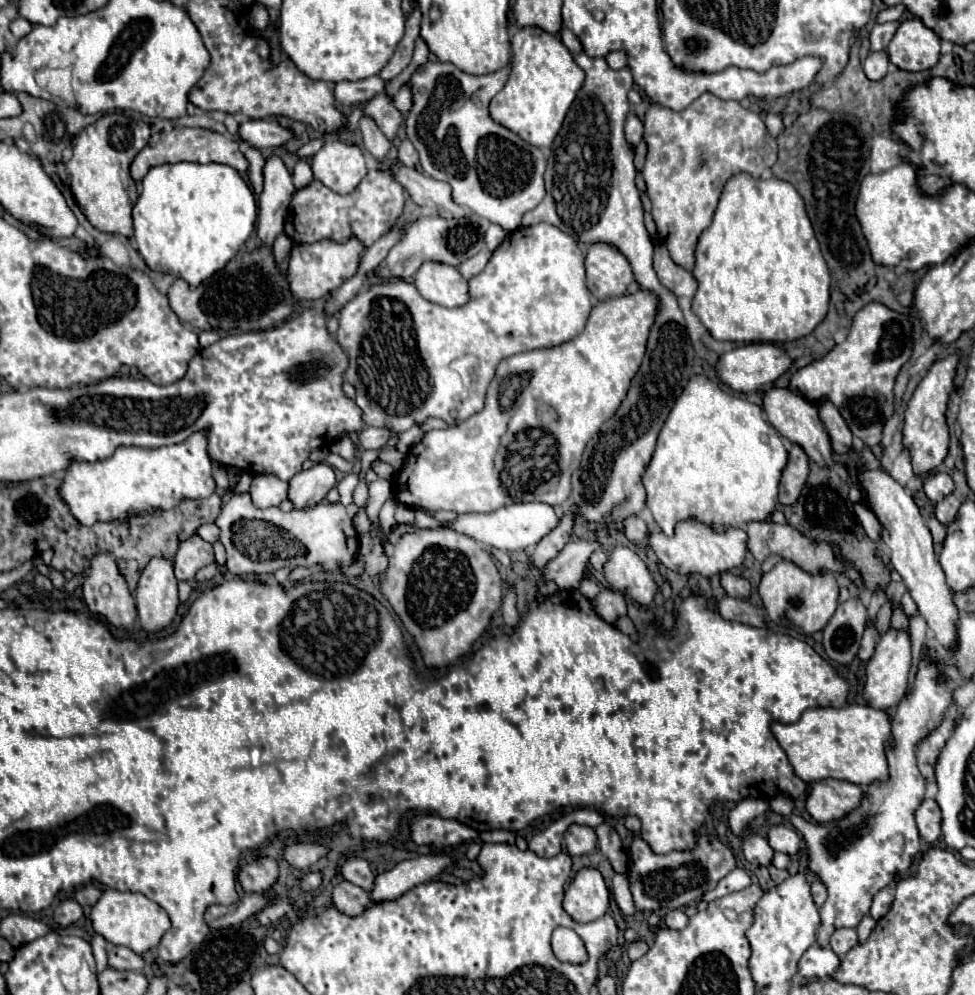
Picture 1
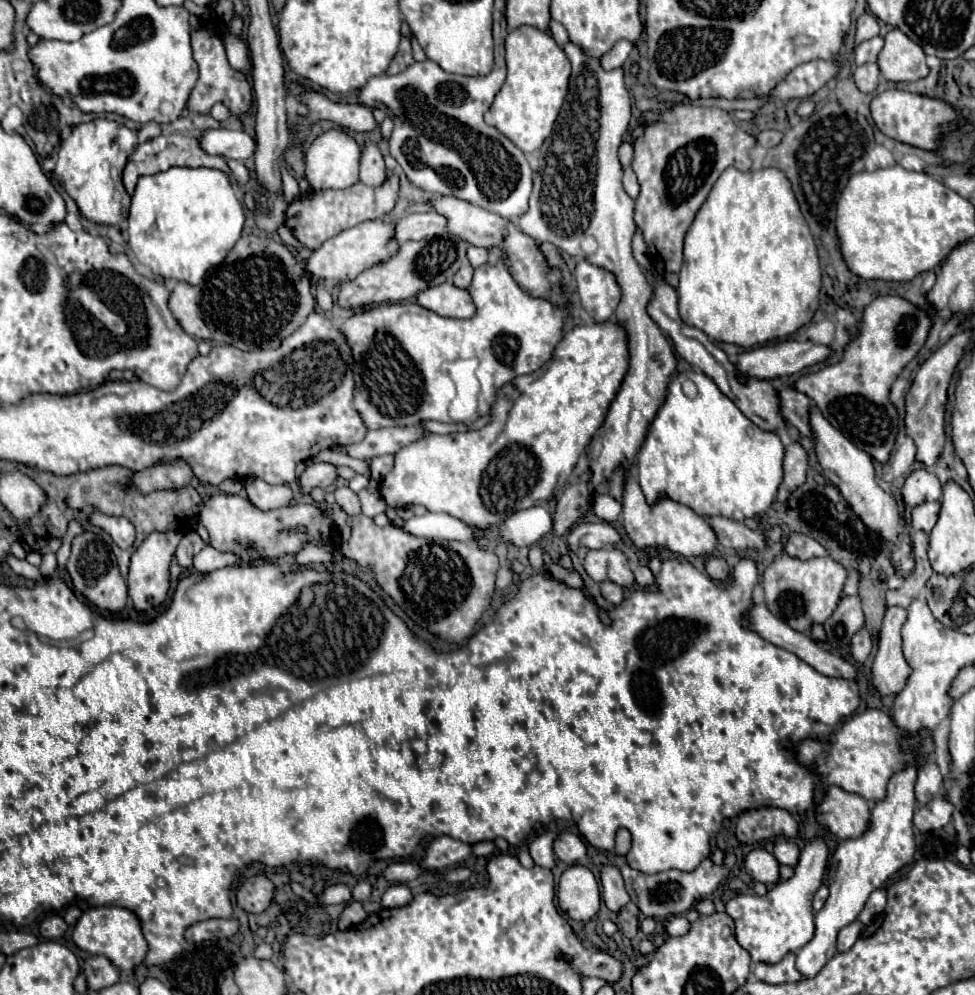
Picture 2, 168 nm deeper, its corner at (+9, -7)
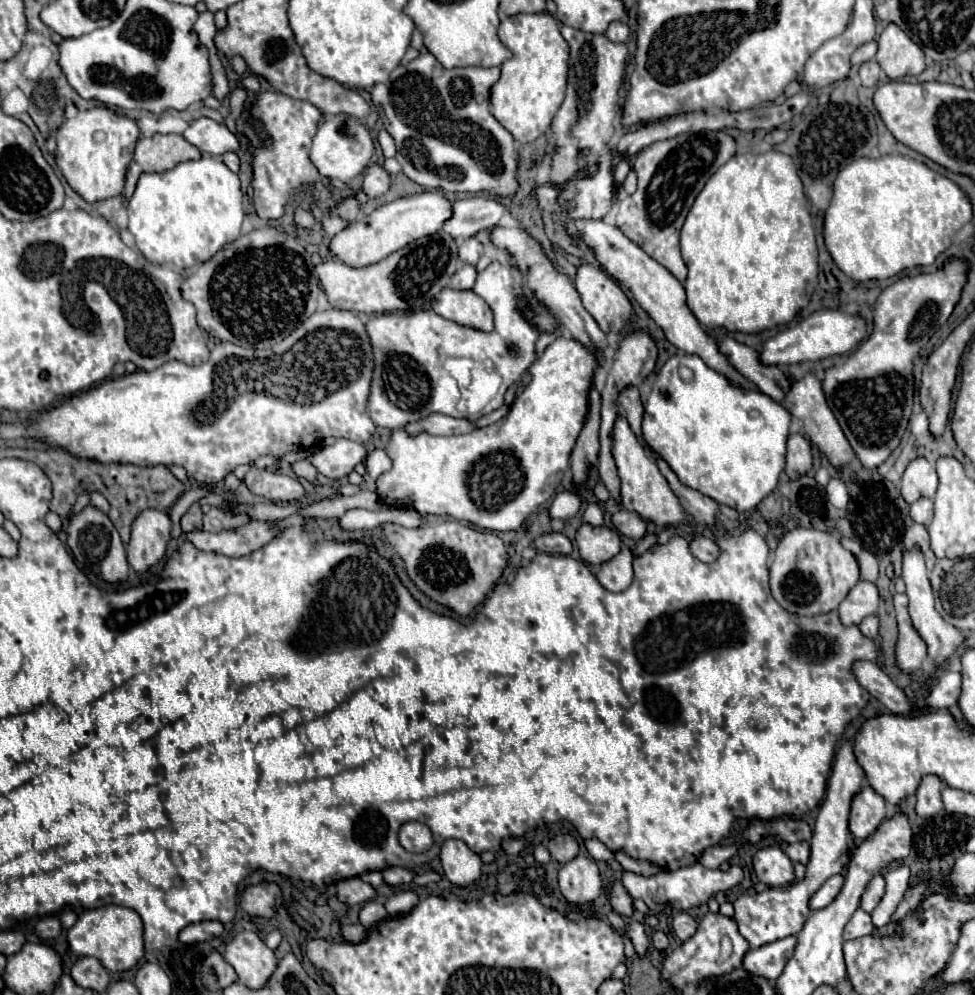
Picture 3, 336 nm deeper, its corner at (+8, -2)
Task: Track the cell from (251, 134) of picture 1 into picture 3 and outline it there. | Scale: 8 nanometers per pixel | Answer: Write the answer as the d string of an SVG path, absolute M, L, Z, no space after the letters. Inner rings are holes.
M199 118L189 124L183 132L183 138L193 144L203 154L221 156L225 152L235 152L239 148L237 138L227 130L227 126L217 124L211 118Z

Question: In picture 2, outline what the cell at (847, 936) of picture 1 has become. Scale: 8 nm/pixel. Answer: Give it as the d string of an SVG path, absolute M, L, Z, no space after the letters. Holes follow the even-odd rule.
M854 921L854 923L846 925L846 927L838 933L838 945L836 945L836 949L838 949L840 953L848 951L848 949L856 943L856 939L858 939L858 935L860 935L862 927L864 927L864 925L862 925L860 921Z

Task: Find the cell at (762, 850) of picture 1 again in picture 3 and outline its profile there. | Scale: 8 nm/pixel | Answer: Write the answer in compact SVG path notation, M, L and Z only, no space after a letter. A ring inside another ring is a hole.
M779 846L757 850L757 854L753 856L753 868L757 878L767 886L779 888L779 886L795 882L793 862Z

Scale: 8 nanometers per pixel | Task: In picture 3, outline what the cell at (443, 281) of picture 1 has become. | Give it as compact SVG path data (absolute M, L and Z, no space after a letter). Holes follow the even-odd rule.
M445 288L439 296L431 300L433 312L439 316L467 328L475 328L481 332L493 330L493 312L485 300L481 300L473 290L457 292Z

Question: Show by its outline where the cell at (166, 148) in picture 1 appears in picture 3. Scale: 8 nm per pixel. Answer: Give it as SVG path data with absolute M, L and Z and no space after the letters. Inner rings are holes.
M155 134L151 138L141 138L137 142L133 160L127 168L125 190L123 196L129 200L133 196L135 184L141 172L167 172L181 162L201 158L199 150L193 148L183 136L179 134Z

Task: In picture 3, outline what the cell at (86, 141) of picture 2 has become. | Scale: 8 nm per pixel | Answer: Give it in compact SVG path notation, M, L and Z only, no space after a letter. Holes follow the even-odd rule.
M105 106L83 110L75 118L63 122L61 128L57 128L55 162L63 172L65 180L69 182L69 186L87 202L119 196L123 192L125 172L129 160L133 158L133 148L139 136L141 132L135 120L123 114L117 114Z

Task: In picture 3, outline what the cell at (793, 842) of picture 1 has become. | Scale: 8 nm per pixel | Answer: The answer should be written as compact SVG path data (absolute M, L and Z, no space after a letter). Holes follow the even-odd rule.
M809 842L787 844L787 846L785 846L785 854L787 854L787 856L793 860L793 862L807 864L807 862L809 862Z

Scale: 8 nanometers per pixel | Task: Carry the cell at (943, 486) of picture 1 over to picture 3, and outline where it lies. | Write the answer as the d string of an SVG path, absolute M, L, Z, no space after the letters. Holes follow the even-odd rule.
M915 458L903 472L901 494L907 504L913 504L919 498L933 498L937 490L937 472L927 458Z

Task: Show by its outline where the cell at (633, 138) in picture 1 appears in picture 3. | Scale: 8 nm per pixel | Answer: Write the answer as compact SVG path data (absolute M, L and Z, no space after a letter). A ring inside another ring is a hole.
M619 160L613 168L613 180L615 180L615 186L621 188L623 186L623 180L627 178L629 174L629 162L627 160Z

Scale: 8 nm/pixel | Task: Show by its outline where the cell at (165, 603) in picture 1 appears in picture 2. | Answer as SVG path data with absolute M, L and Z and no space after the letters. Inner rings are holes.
M168 531L168 533L152 533L144 539L144 543L136 549L130 563L130 575L128 575L128 595L134 603L136 611L150 611L158 605L162 605L168 599L170 589L170 561L174 557L174 551L182 539L182 533Z

